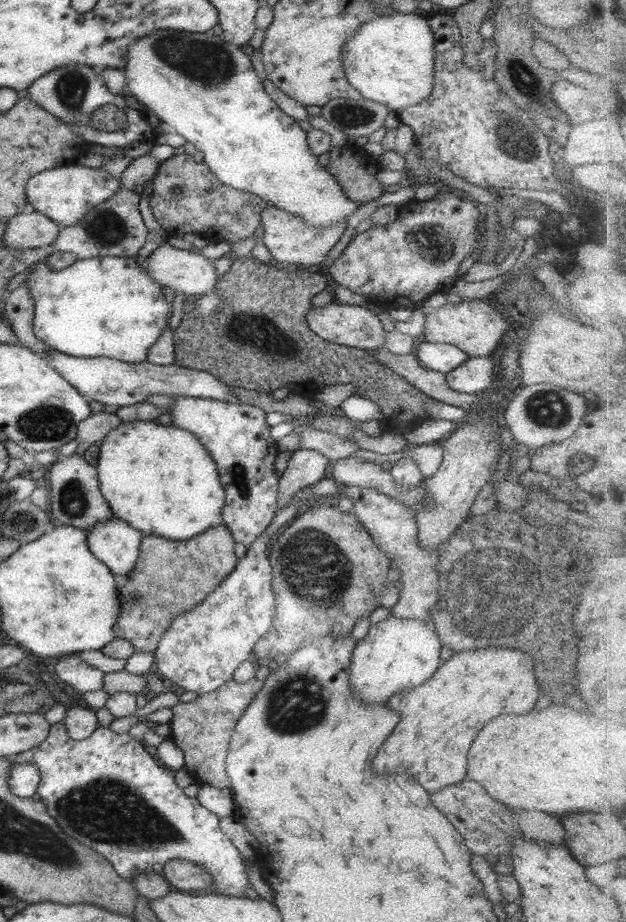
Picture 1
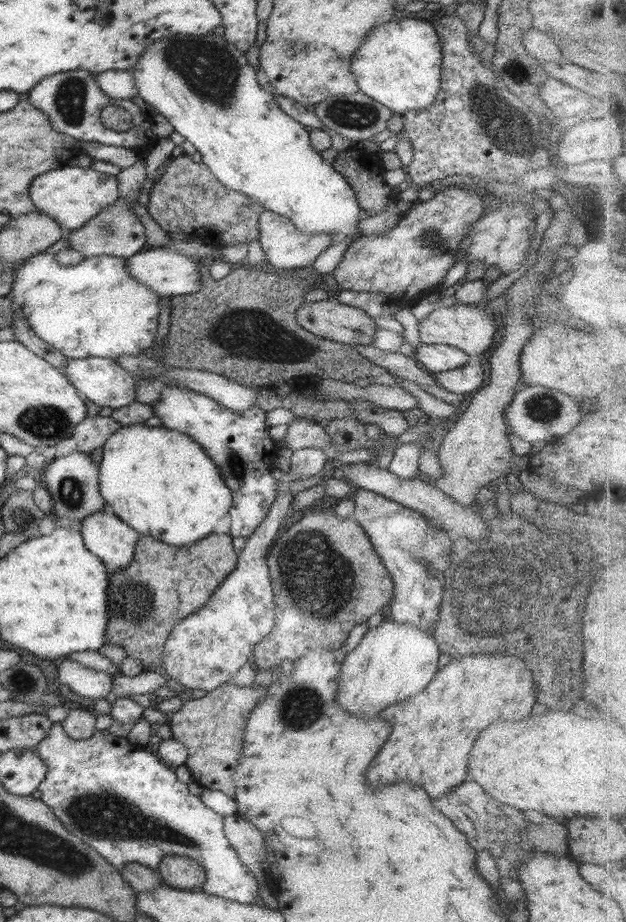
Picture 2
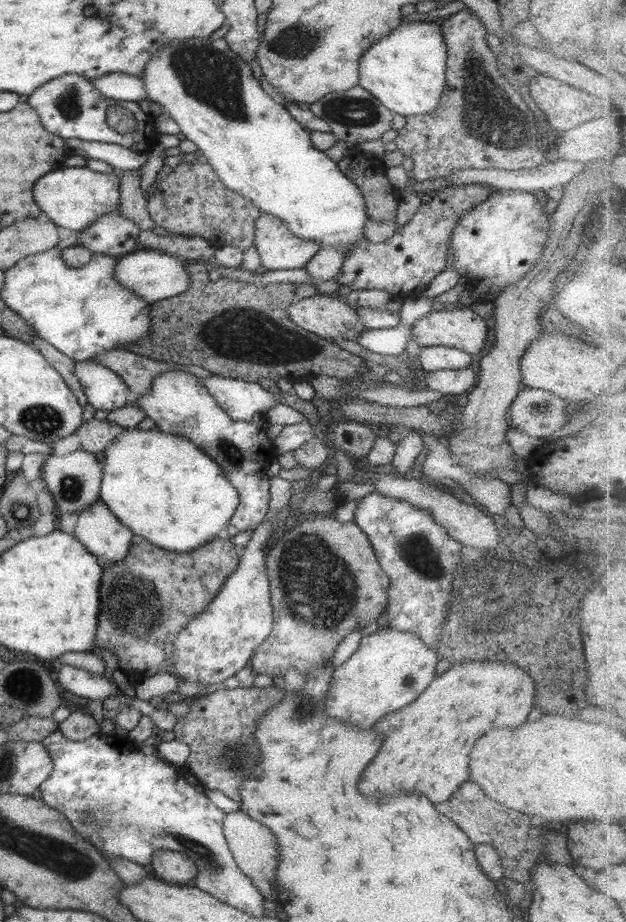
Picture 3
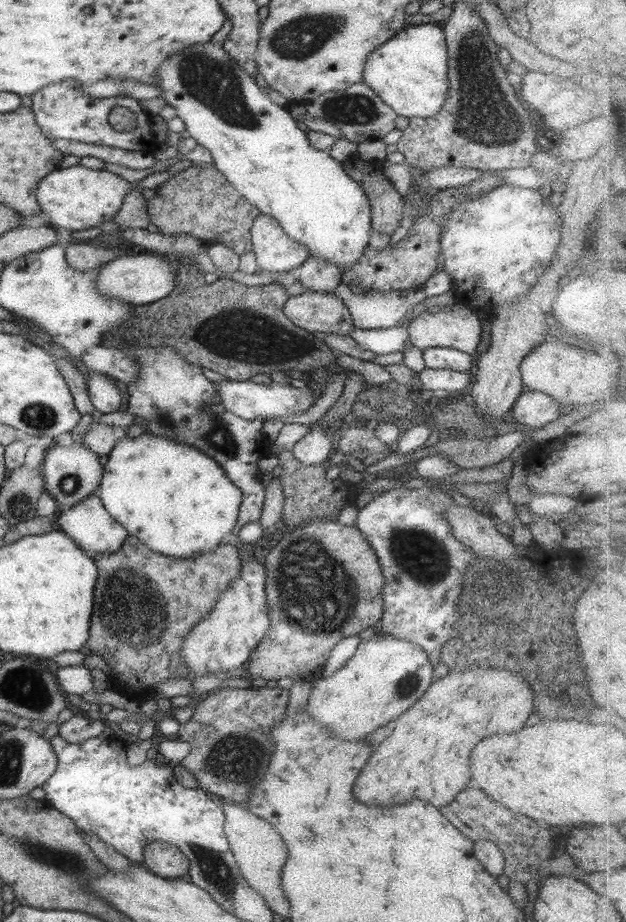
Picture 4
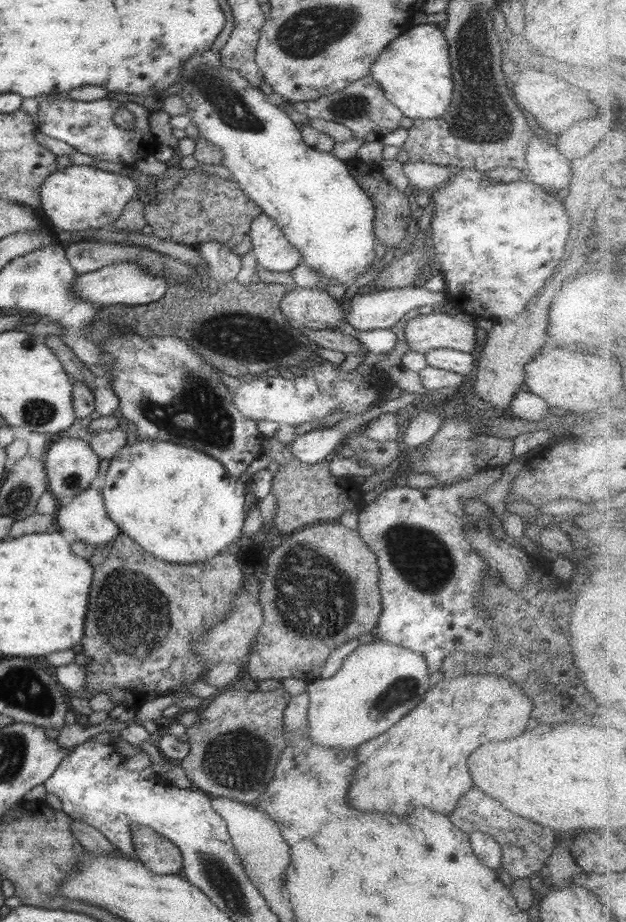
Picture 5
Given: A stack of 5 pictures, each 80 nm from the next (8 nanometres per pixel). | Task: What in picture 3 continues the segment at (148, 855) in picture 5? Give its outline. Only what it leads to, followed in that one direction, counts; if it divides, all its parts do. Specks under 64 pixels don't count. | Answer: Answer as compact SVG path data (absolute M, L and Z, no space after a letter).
M155 849L149 866L162 881L170 885L193 885L197 876L196 865L186 855L167 849Z

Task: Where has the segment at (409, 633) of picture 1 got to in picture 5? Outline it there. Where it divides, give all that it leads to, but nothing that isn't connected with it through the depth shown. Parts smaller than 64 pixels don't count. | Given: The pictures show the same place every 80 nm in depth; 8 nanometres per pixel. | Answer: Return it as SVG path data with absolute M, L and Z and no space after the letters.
M359 644L342 662L331 678L315 679L306 688L309 741L321 748L354 750L413 710L429 688L422 655L396 644Z

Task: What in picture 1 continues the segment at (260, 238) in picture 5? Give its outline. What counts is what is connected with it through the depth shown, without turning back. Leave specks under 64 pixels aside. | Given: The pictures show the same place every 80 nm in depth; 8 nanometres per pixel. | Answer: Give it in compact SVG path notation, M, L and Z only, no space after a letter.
M267 205L261 212L261 222L263 225L262 242L271 255L271 262L277 266L283 267L288 264L299 265L300 267L309 267L319 265L326 259L326 254L339 237L346 230L347 220L339 221L335 225L323 228L309 228L299 217L295 217L281 208L275 208Z

